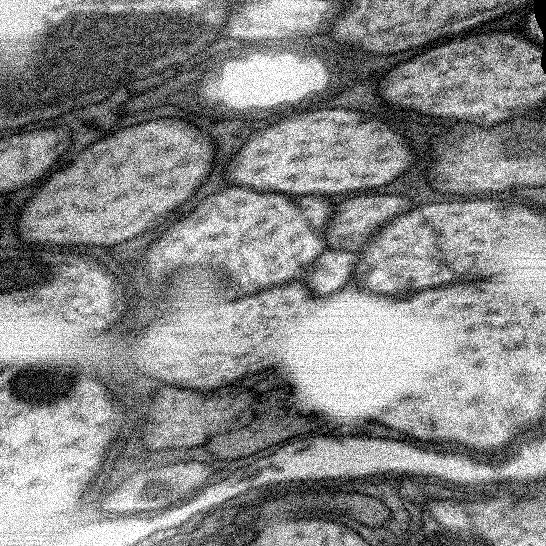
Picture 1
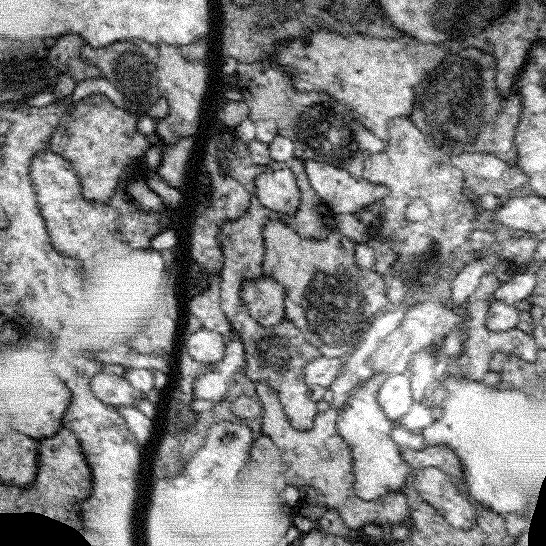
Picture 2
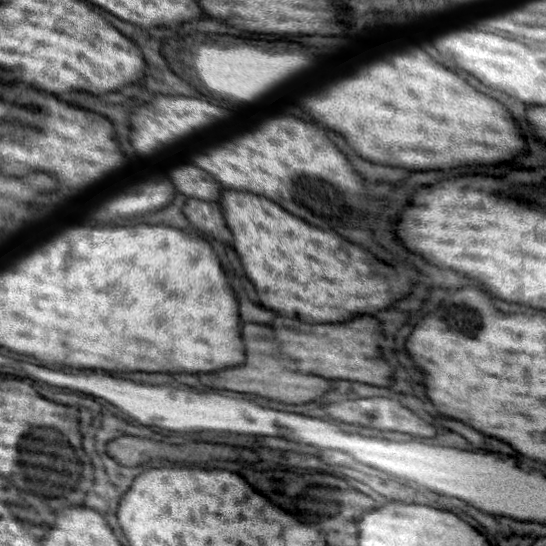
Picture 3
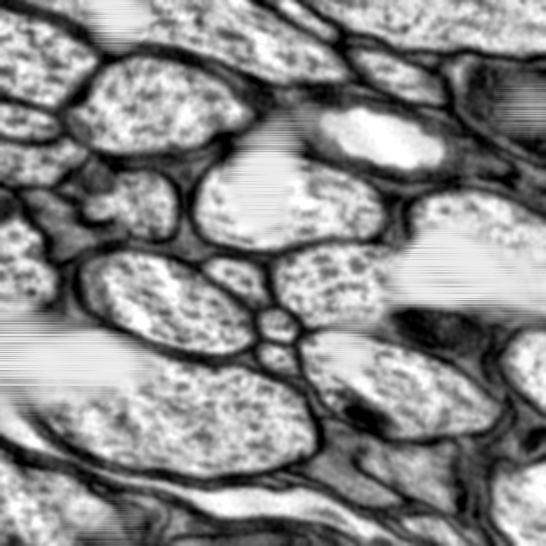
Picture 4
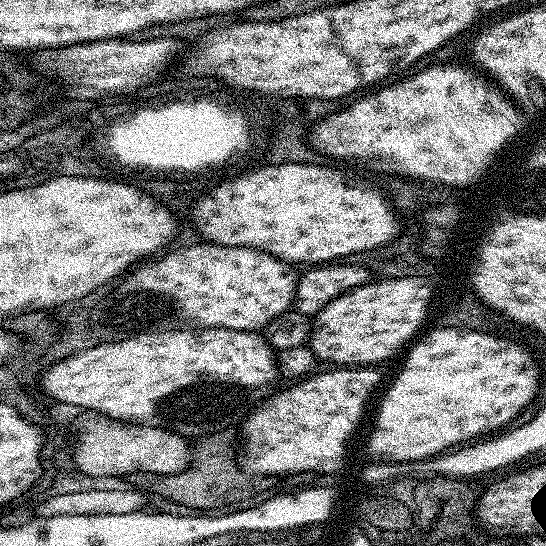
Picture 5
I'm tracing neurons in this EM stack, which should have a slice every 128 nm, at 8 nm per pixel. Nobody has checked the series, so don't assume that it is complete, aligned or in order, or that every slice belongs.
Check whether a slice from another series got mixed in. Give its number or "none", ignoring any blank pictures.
2

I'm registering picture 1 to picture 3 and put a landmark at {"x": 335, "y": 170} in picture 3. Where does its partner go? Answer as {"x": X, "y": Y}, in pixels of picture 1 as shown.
{"x": 141, "y": 259}

